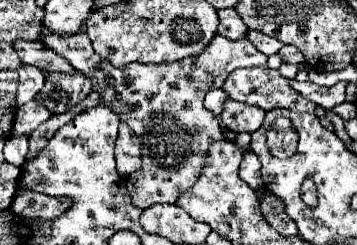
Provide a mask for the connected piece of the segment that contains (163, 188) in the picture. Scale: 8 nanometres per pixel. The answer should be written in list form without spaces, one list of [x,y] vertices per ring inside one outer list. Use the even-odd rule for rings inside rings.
[[[76,32],[74,36],[46,34],[42,44],[56,54],[64,56],[68,64],[92,78],[92,90],[102,96],[102,102],[118,112],[120,120],[130,124],[138,134],[144,154],[142,170],[128,176],[128,190],[138,208],[150,208],[152,204],[174,204],[186,188],[194,186],[196,176],[202,172],[206,152],[214,140],[224,138],[218,116],[202,106],[208,90],[224,84],[226,76],[234,68],[264,66],[266,56],[250,44],[250,40],[228,40],[214,36],[210,46],[198,56],[188,56],[186,60],[172,64],[126,64],[122,68],[112,66],[108,60],[100,58],[88,34]]]

